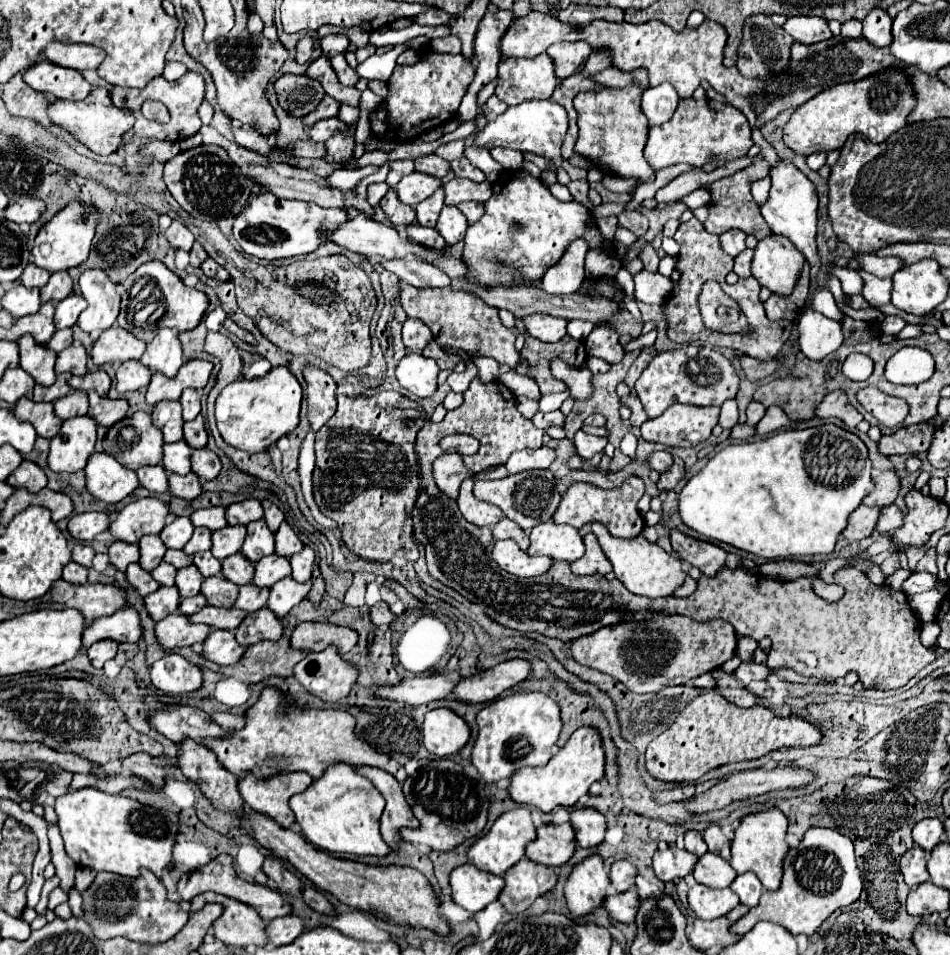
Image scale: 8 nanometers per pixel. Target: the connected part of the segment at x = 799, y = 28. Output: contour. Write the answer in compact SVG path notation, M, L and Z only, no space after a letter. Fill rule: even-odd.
M798 15L790 17L784 25L784 31L790 33L798 43L820 43L832 37L828 21L814 15Z

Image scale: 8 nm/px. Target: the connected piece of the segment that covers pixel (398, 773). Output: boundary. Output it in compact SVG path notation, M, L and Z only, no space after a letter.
M264 687L258 701L244 713L244 727L238 731L232 731L228 737L220 737L220 739L204 739L202 745L212 749L218 757L218 761L236 777L242 777L246 771L258 773L258 777L268 777L268 775L276 775L276 773L288 773L288 771L306 771L308 775L312 775L314 779L320 777L324 773L324 769L332 763L332 761L342 761L348 765L374 765L380 767L384 771L388 771L390 775L394 775L400 783L406 777L406 771L398 761L394 761L392 757L378 753L376 749L372 749L368 743L360 741L354 733L354 717L348 711L342 709L302 709L296 707L292 703L286 701L286 693L276 689L276 687Z

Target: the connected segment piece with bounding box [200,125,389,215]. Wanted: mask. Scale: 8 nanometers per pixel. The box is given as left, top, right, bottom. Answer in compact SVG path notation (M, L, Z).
M204 125L204 127L200 129L200 133L202 133L202 137L204 137L204 143L208 143L208 145L210 145L210 143L222 145L222 147L228 151L228 155L232 157L232 161L240 167L240 171L242 171L248 179L256 181L264 191L270 191L272 195L276 195L276 197L280 197L280 199L302 199L302 201L312 201L312 203L316 203L316 205L320 205L320 207L336 207L336 209L342 209L342 211L356 209L356 211L360 211L360 213L374 215L374 209L372 209L372 207L368 205L368 201L366 201L366 187L368 187L370 183L385 182L389 173L389 163L387 162L380 166L376 173L367 176L366 179L362 179L362 181L356 185L356 193L342 193L342 191L334 191L332 187L328 187L322 177L318 177L316 173L312 173L312 171L308 171L308 169L292 167L292 165L288 165L288 163L278 163L278 161L274 161L274 159L270 159L270 157L264 157L264 155L256 153L256 151L244 149L244 147L240 147L240 145L234 143L234 141L228 141L224 135L220 135L220 133L218 133L216 129L212 129L210 125Z

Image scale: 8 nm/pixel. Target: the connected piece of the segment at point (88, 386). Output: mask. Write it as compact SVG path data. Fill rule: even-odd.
M92 371L86 373L84 377L70 377L68 381L74 389L84 389L84 391L96 391L100 395L108 395L110 389L110 377L106 371Z

